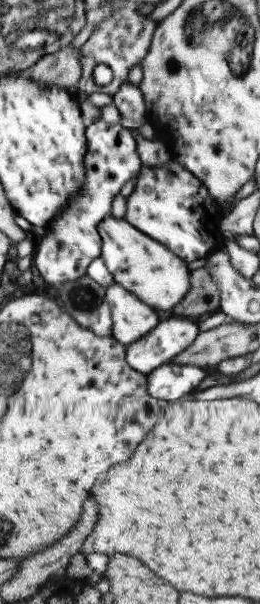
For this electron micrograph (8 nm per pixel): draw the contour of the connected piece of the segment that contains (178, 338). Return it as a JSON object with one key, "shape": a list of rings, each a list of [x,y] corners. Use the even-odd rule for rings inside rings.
{"shape":[[[180,316],[159,321],[141,339],[129,343],[125,348],[125,362],[137,372],[147,375],[154,368],[169,363],[199,334],[197,323]]]}

